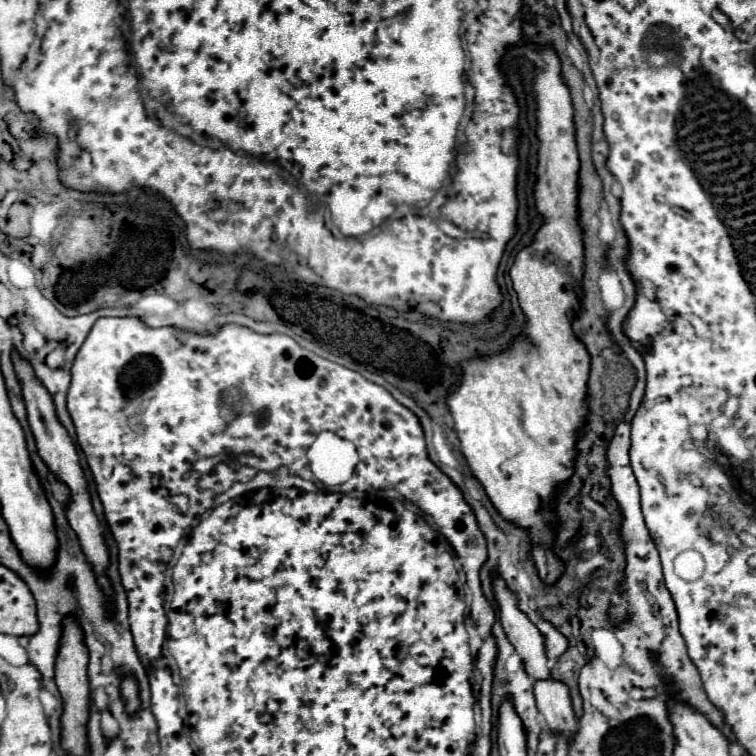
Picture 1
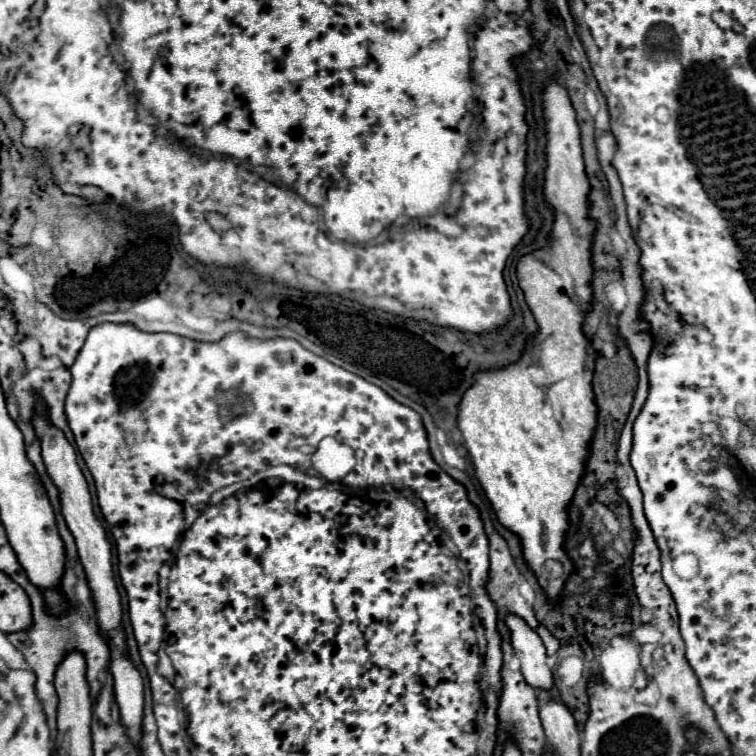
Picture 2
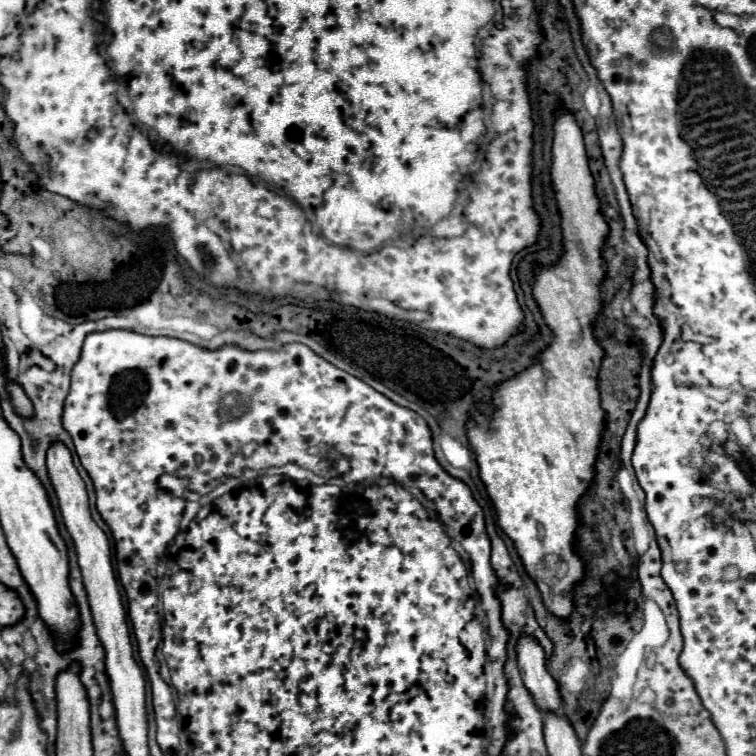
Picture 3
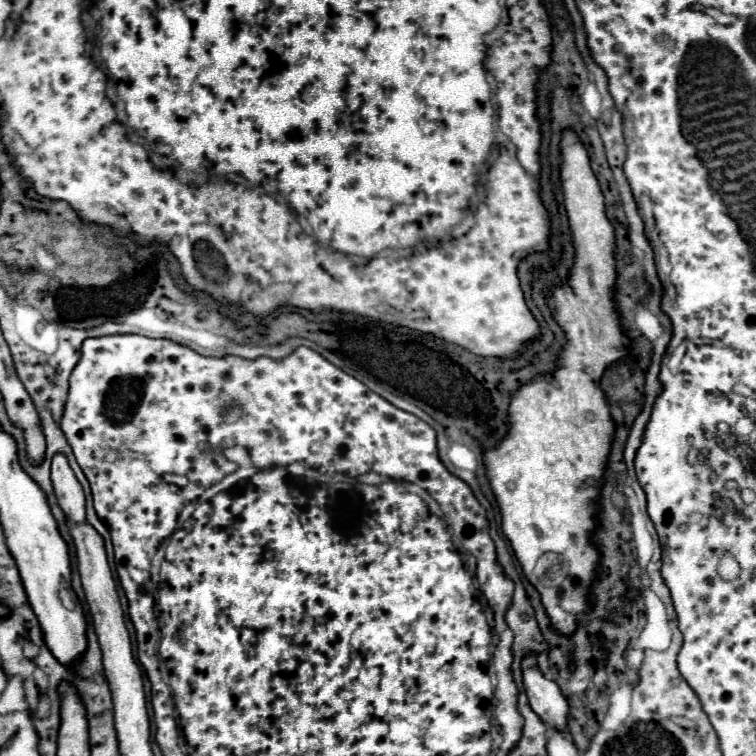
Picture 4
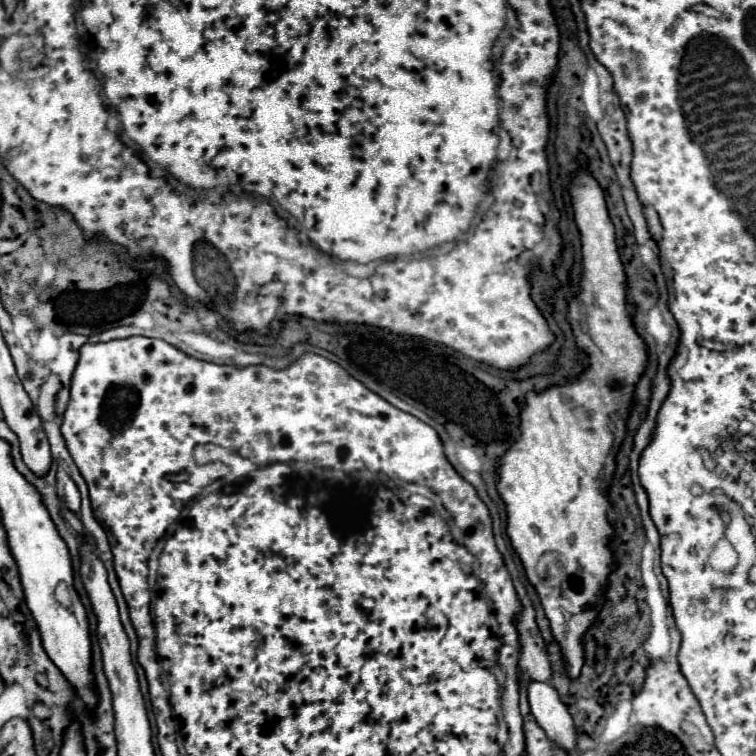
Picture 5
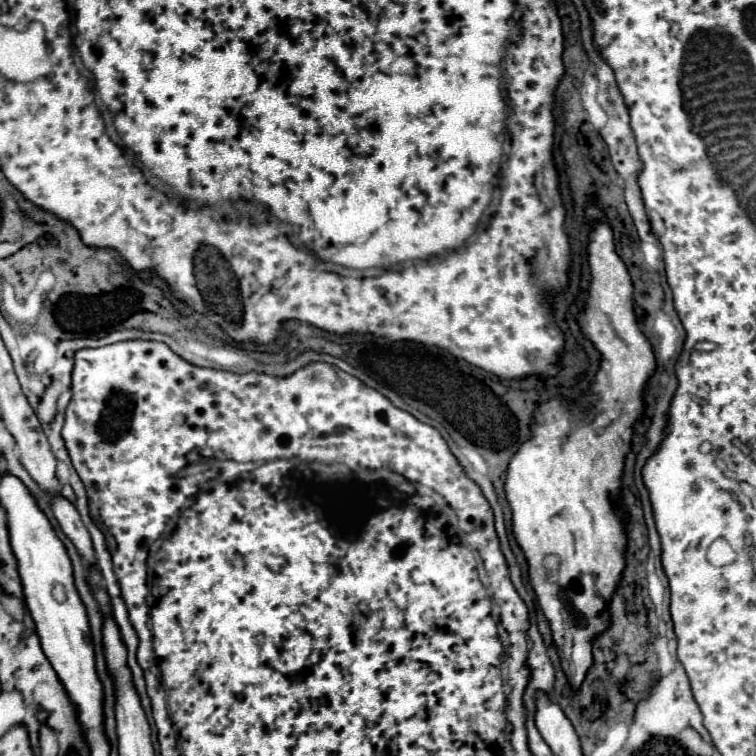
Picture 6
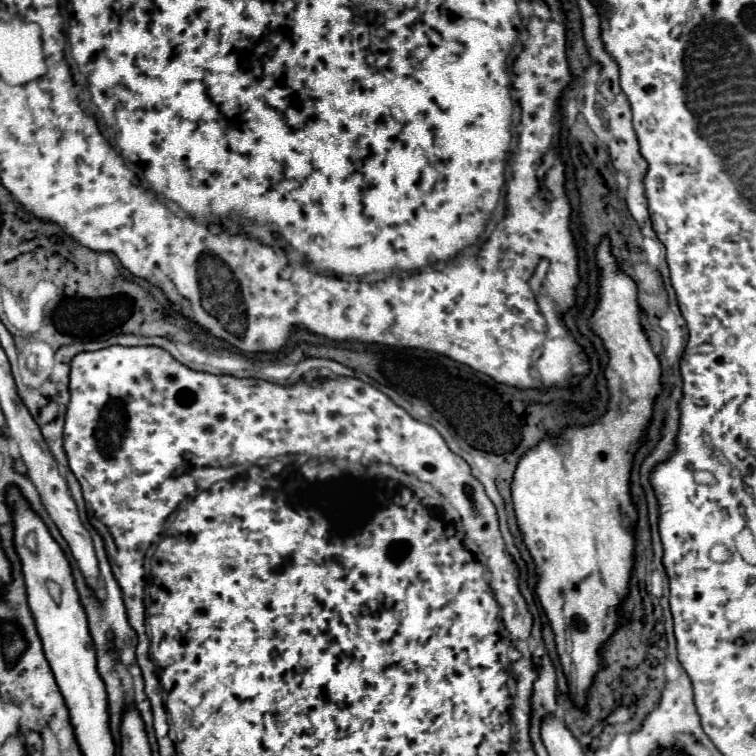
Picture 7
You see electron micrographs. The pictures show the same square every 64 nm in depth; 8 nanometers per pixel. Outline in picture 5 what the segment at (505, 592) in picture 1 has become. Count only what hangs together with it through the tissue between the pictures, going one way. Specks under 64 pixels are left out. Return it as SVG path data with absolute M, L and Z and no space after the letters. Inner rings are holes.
M530 682L528 702L536 722L544 728L546 736L574 754L572 750L576 750L576 730L566 704L558 696L558 690L548 682Z

